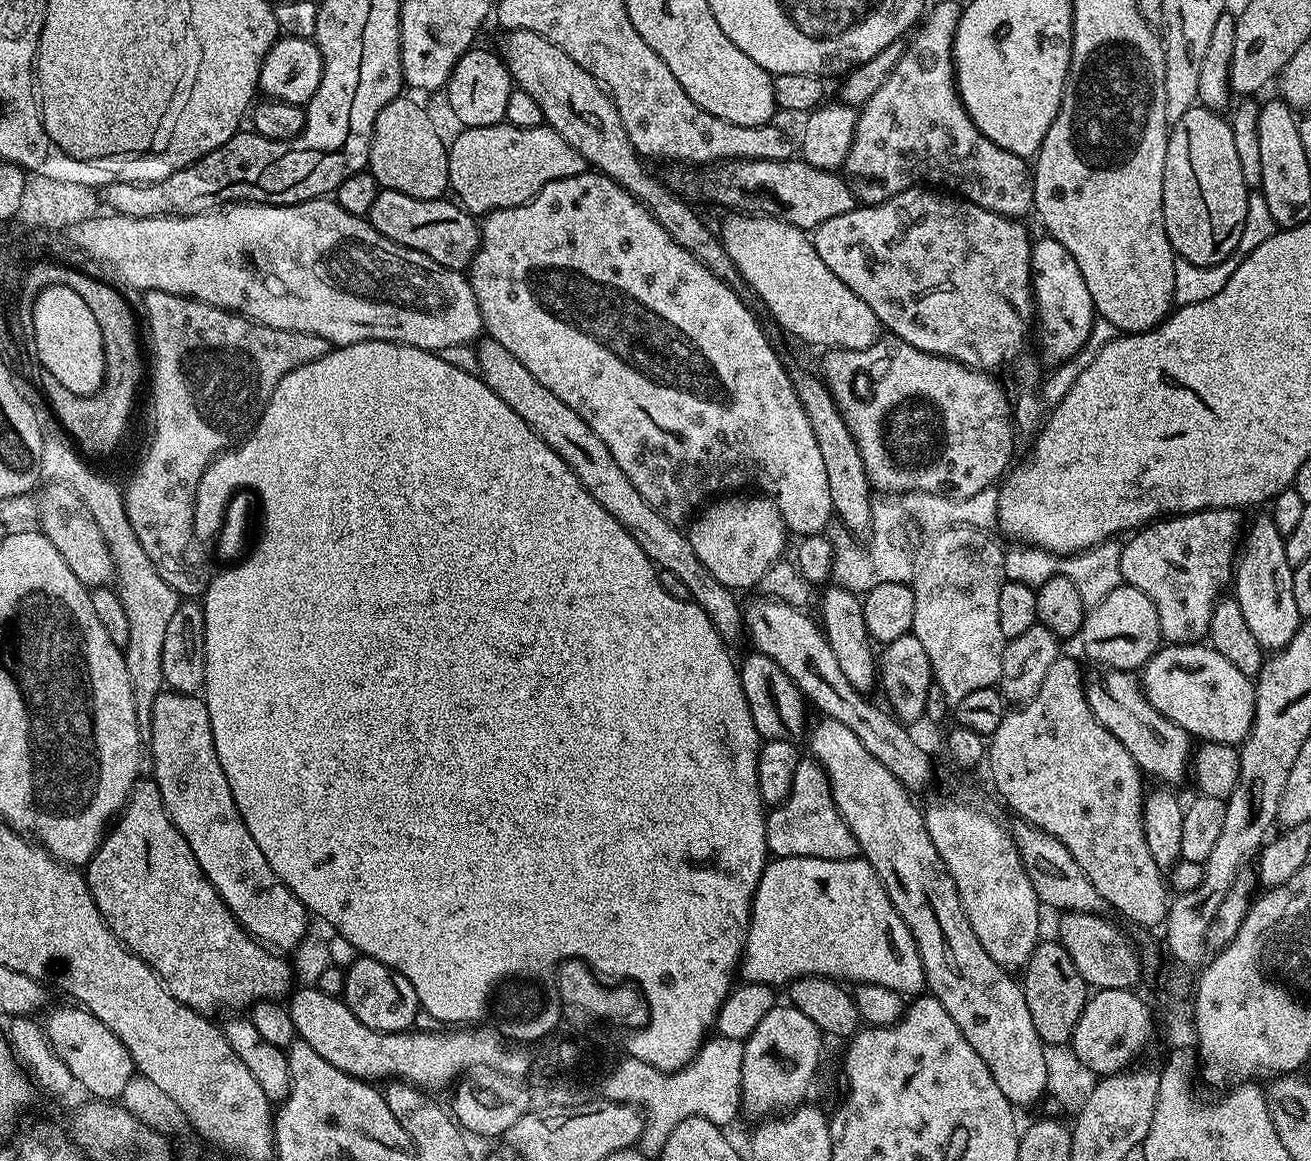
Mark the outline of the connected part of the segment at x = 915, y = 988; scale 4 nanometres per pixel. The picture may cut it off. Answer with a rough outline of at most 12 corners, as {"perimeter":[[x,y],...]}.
{"perimeter":[[777,856],[739,975],[925,991],[863,858]]}

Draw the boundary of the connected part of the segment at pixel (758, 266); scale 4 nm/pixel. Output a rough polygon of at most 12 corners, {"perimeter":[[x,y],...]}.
{"perimeter":[[732,214],[720,241],[773,318],[824,350],[866,350],[880,319],[811,235]]}

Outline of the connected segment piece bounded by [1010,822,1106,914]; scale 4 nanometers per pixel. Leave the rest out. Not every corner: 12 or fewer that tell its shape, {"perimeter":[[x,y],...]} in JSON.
{"perimeter":[[1033,824],[1010,828],[1045,909],[1105,911],[1074,854]]}

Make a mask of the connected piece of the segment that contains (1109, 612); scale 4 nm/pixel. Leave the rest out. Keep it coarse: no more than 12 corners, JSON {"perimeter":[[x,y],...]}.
{"perimeter":[[1121,583],[1087,609],[1078,640],[1096,666],[1143,669],[1158,610]]}

